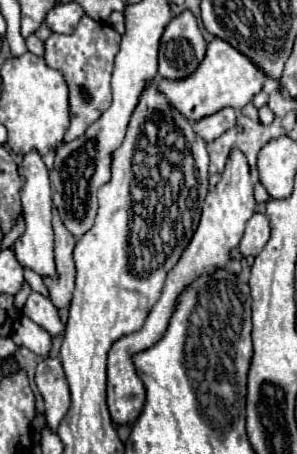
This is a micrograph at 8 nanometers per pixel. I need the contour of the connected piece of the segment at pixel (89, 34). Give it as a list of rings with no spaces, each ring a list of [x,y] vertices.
[[[84,16],[78,28],[72,34],[52,34],[44,46],[44,60],[50,68],[56,68],[64,74],[68,84],[68,102],[70,102],[70,126],[64,136],[64,142],[80,138],[90,124],[94,124],[102,112],[110,106],[110,76],[114,68],[114,56],[120,48],[120,34],[106,22],[96,22]]]

